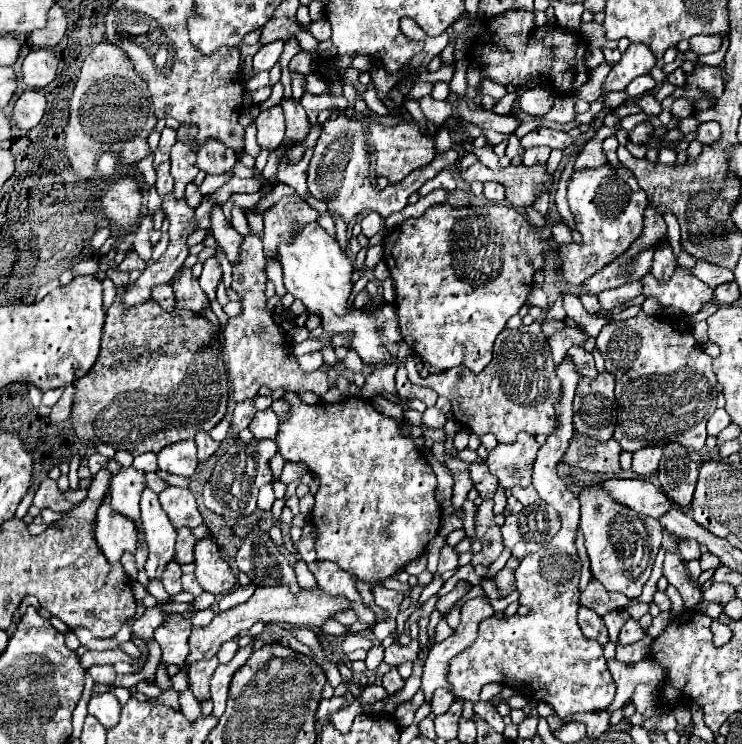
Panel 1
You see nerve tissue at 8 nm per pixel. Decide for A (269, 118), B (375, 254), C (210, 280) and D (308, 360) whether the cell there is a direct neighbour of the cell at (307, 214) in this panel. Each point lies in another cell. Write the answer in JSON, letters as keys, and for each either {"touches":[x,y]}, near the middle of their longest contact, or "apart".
{"A":"apart","B":"apart","C":"apart","D":"apart"}

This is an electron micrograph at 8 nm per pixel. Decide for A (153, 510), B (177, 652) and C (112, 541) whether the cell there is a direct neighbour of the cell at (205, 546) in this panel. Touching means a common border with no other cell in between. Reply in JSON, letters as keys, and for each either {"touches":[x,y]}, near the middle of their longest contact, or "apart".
{"A":"apart","B":"apart","C":"apart"}

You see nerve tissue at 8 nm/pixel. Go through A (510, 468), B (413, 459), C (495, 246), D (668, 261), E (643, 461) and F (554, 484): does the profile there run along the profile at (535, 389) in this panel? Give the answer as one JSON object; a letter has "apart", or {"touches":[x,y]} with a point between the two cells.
{"A":{"touches":[516,437]},"B":"apart","C":{"touches":[469,368]},"D":"apart","E":"apart","F":{"touches":[557,401]}}

